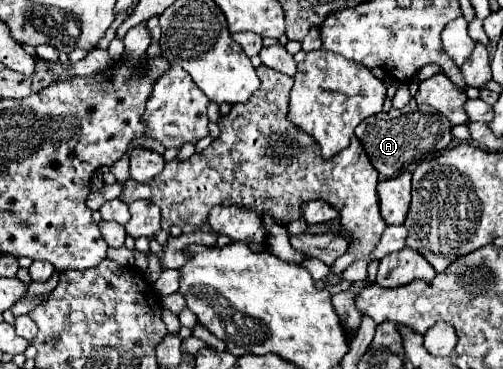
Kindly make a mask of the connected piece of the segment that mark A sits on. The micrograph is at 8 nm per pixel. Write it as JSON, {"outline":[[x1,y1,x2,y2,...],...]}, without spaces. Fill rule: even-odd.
{"outline":[[413,99,403,109,391,109,389,113,379,113,365,119,355,129,357,139,361,141,369,161,383,177,395,177,401,169,409,167,411,163,429,159,435,151,443,151,453,141,451,123,443,115,437,115,431,107,417,105],[407,125,411,125,411,137,405,133]]}

